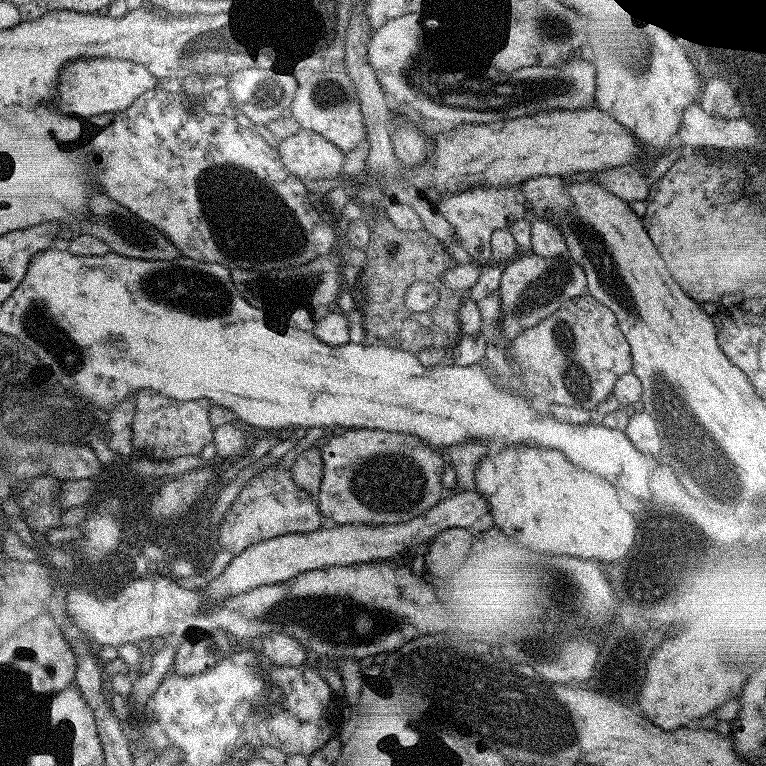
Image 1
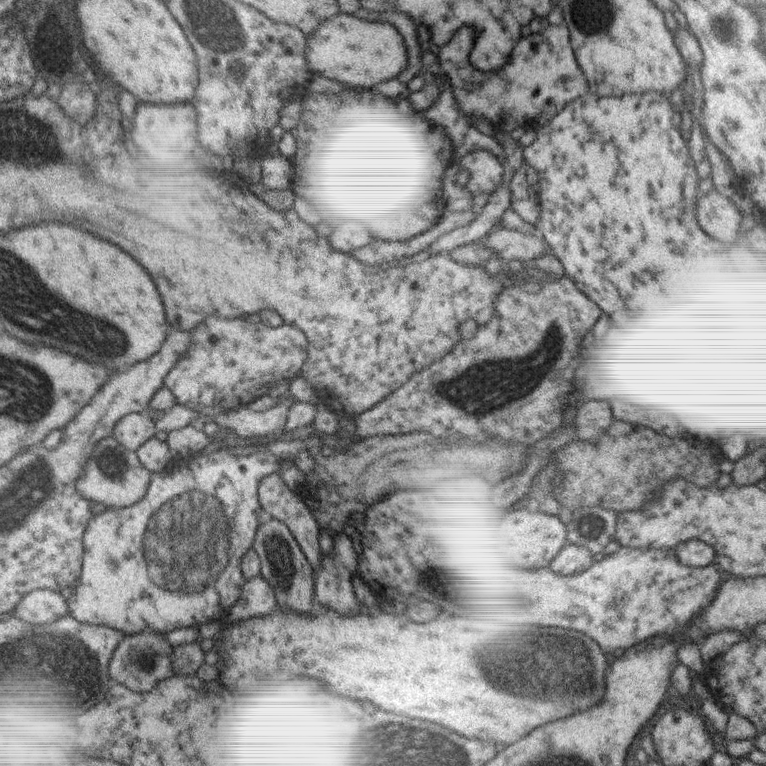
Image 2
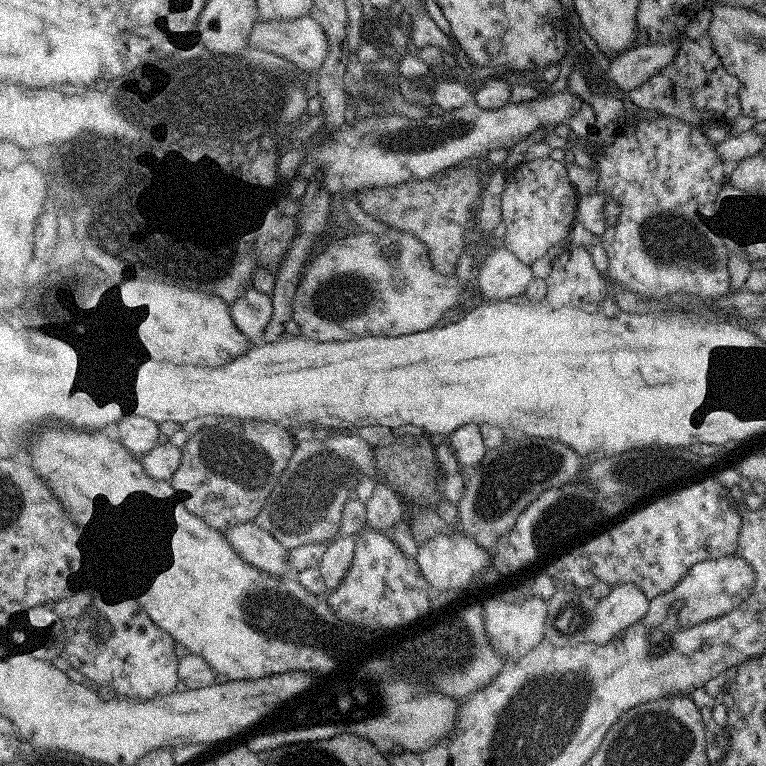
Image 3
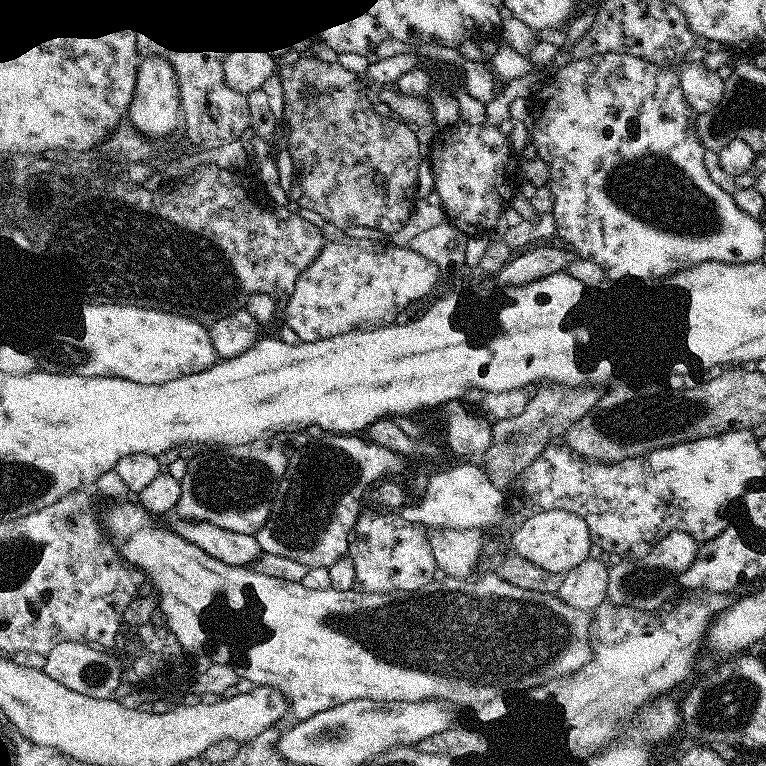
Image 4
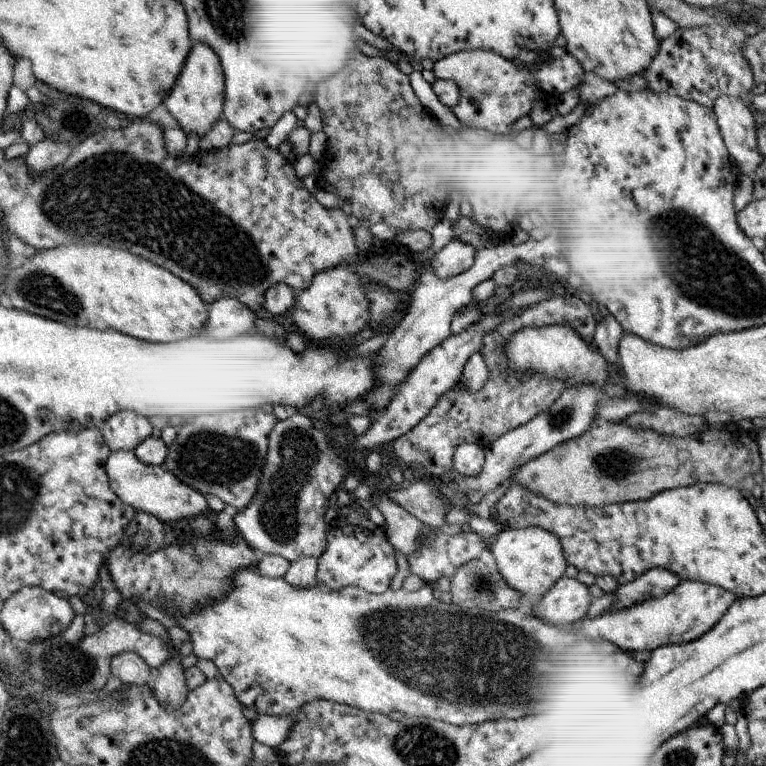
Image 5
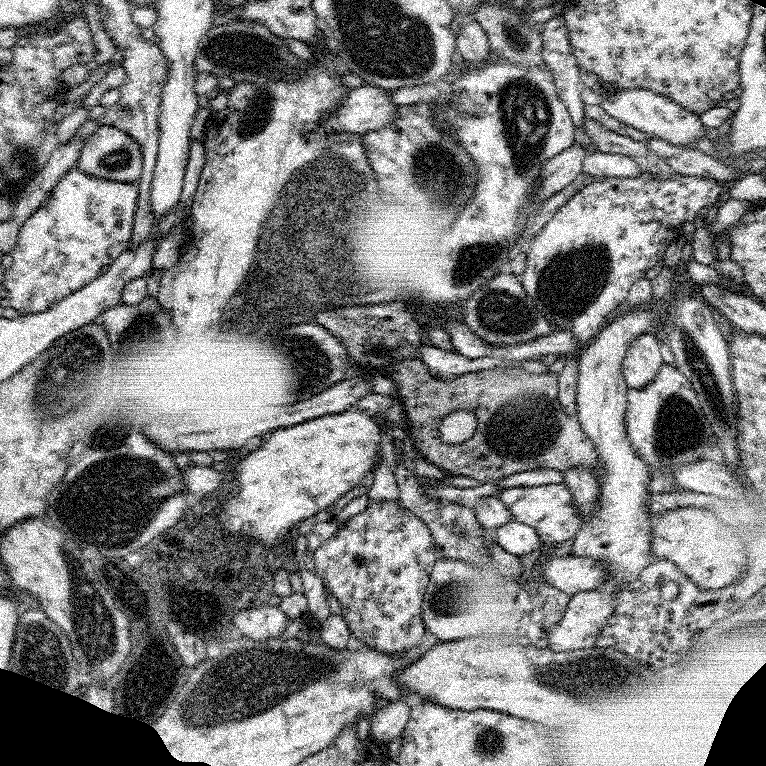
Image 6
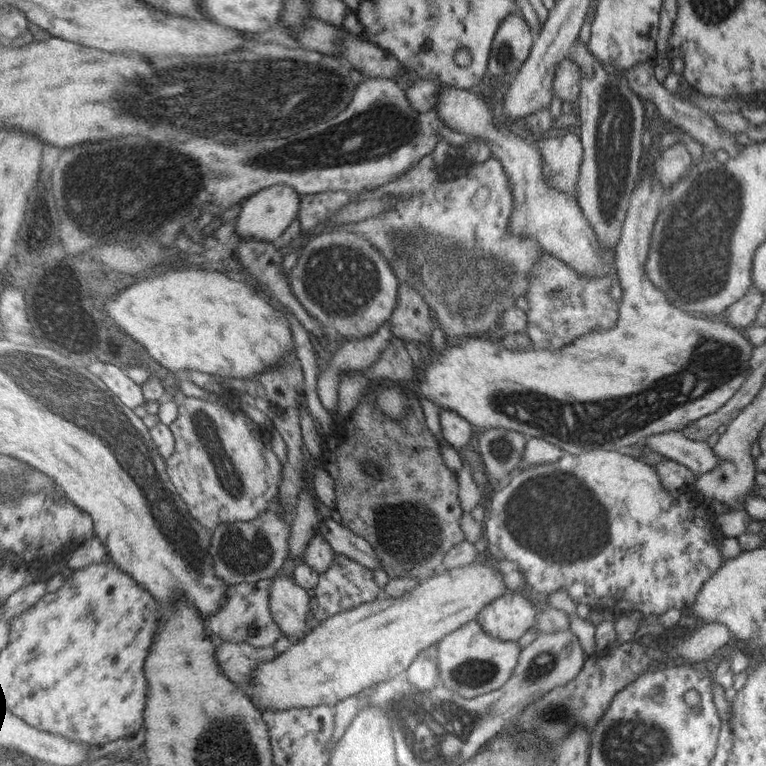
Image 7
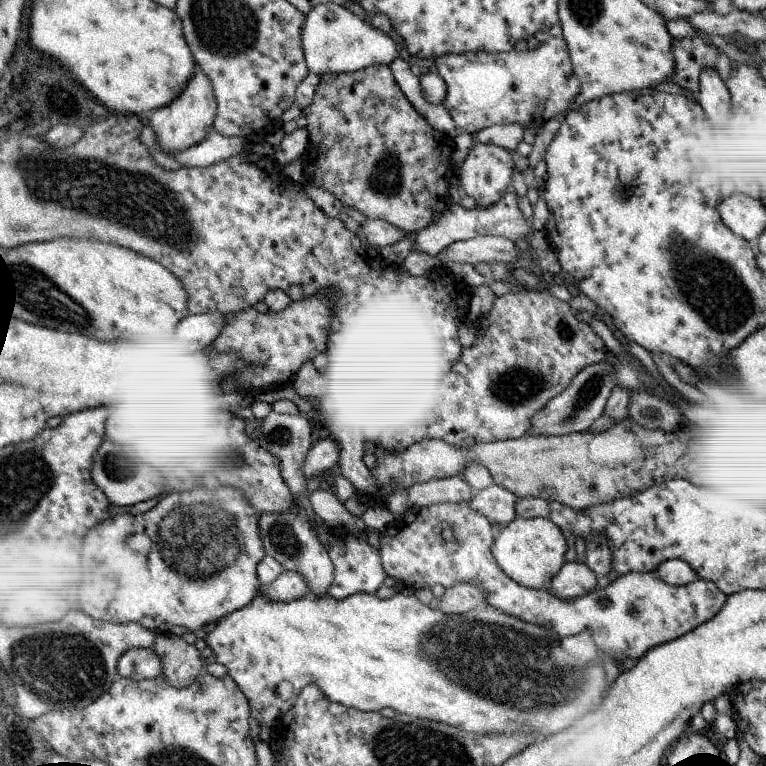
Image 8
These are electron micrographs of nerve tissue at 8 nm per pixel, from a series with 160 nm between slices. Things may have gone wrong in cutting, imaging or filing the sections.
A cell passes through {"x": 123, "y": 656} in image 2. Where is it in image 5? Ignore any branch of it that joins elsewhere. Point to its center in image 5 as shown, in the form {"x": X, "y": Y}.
{"x": 129, "y": 668}

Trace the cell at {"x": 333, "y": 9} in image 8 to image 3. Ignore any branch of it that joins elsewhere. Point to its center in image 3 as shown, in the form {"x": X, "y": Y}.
{"x": 303, "y": 42}

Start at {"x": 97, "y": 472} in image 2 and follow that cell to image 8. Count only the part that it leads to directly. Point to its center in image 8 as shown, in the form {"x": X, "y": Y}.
{"x": 126, "y": 479}

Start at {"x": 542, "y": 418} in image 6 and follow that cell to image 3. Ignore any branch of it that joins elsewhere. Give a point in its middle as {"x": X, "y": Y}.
{"x": 414, "y": 476}

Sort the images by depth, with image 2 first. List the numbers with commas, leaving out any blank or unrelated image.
2, 8, 5, 4, 3, 1, 7, 6

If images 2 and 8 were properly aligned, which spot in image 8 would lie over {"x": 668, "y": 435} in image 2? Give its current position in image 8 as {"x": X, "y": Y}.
{"x": 667, "y": 441}

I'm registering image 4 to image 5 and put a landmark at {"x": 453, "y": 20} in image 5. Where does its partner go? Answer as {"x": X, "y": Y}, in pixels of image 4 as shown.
{"x": 391, "y": 13}

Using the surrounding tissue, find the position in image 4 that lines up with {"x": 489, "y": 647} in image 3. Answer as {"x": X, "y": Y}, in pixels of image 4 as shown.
{"x": 538, "y": 627}

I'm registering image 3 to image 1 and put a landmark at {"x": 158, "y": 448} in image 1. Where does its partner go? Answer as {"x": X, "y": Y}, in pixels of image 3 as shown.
{"x": 578, "y": 256}

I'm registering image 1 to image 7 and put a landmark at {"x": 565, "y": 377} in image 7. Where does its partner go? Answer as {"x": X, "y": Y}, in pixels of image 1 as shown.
{"x": 197, "y": 353}

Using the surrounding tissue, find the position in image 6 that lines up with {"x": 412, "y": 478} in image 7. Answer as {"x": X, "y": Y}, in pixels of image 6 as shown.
{"x": 480, "y": 402}

